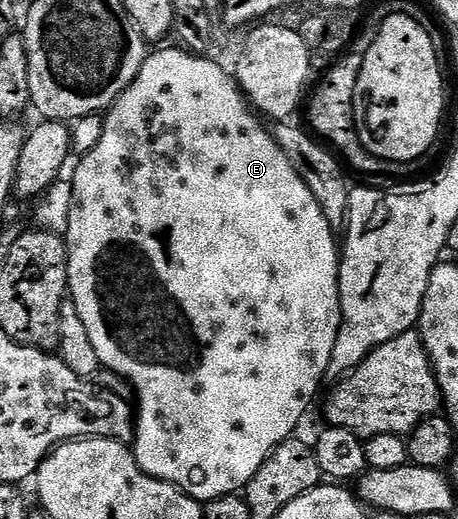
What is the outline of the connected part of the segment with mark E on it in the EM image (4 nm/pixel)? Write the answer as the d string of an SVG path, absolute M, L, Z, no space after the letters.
M181 47L178 48L162 48L159 52L151 51L147 55L144 66L140 66L140 74L136 74L133 82L123 90L120 98L105 113L100 142L96 142L96 146L91 152L85 153L79 159L82 161L79 162L78 169L75 170L74 176L72 175L70 180L72 210L68 214L68 230L64 234L64 239L68 250L68 278L70 279L68 296L74 301L76 310L80 314L80 322L84 322L84 326L88 330L88 338L96 350L96 358L100 358L102 368L105 371L108 370L115 372L118 376L123 376L134 387L134 392L138 395L138 412L136 411L134 439L132 441L132 451L136 462L152 478L174 484L192 499L205 502L221 496L233 496L245 489L246 484L256 474L256 470L260 470L260 466L264 466L264 462L272 454L274 447L280 442L291 439L297 433L294 431L297 430L302 415L309 410L310 403L313 402L314 395L317 394L322 380L327 379L326 371L330 365L332 350L336 346L336 338L342 325L342 307L338 293L340 244L339 241L334 241L335 229L330 227L328 218L324 218L324 210L320 210L320 202L316 202L316 198L312 194L312 190L308 190L304 178L300 178L300 174L296 174L296 170L288 162L284 150L280 150L275 134L266 132L265 126L261 124L263 121L259 119L250 101L246 99L245 92L239 88L237 79L231 73L229 76L216 61L206 60L210 58L205 55L183 50Z

